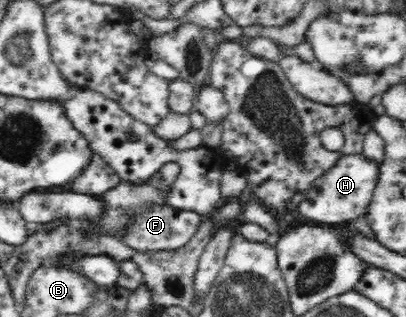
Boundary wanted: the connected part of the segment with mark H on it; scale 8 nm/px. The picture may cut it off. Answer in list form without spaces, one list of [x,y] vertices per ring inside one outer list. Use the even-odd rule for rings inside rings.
[[[363,154],[343,156],[335,166],[329,167],[310,184],[297,206],[297,212],[305,218],[311,218],[311,221],[330,225],[354,221],[360,214],[367,212],[379,176],[379,164],[366,160]]]

